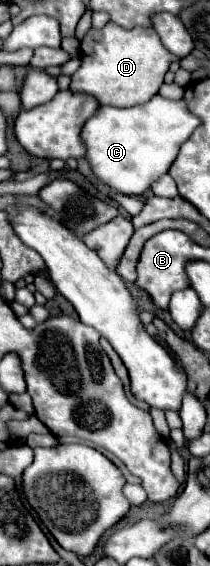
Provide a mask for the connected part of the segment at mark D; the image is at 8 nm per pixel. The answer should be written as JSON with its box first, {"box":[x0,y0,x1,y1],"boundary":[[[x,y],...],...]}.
{"box":[71,22,173,108],"boundary":[[[107,22],[101,30],[89,30],[81,40],[81,68],[71,76],[71,90],[87,92],[99,100],[99,104],[111,104],[129,108],[153,98],[173,62],[173,54],[159,42],[159,34],[153,28],[121,28]]]}

